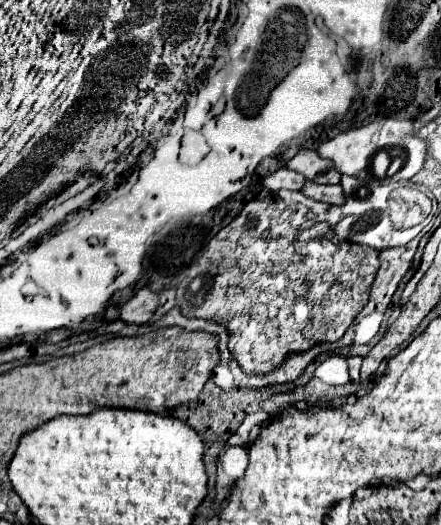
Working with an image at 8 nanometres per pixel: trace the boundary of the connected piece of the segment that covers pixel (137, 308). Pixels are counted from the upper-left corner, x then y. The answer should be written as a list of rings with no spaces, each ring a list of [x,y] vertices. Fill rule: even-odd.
[[[149,287],[139,289],[127,303],[121,305],[121,321],[125,321],[127,325],[141,325],[151,321],[153,311],[159,305],[159,297],[155,291],[151,291]]]

